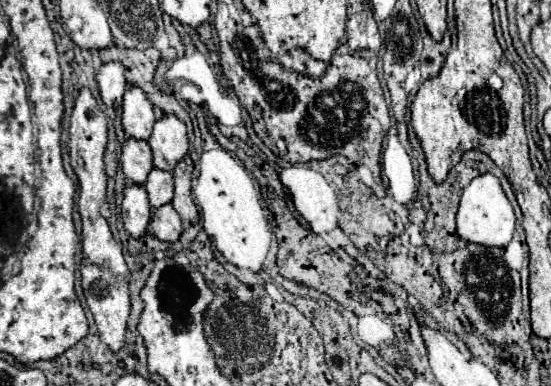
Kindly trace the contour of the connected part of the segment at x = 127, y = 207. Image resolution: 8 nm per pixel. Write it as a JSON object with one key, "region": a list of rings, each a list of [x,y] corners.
{"region":[[[126,184],[124,202],[122,202],[122,220],[126,232],[132,234],[132,238],[142,238],[148,232],[150,218],[152,218],[152,210],[144,186]]]}

